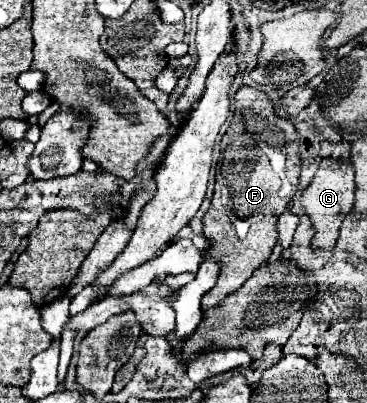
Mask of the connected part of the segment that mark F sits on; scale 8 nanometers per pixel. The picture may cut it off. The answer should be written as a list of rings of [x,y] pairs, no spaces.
[[[242,86],[234,96],[234,122],[230,124],[230,130],[222,136],[220,152],[222,160],[216,170],[216,182],[214,182],[214,194],[212,204],[208,212],[204,214],[204,238],[208,240],[206,258],[212,258],[220,264],[220,274],[216,278],[216,284],[210,292],[202,296],[202,312],[218,306],[226,296],[236,292],[256,268],[268,262],[272,248],[278,240],[276,222],[278,216],[288,208],[290,198],[298,190],[298,174],[300,174],[300,152],[298,152],[298,134],[294,126],[288,120],[282,120],[274,114],[270,98],[254,88]]]

